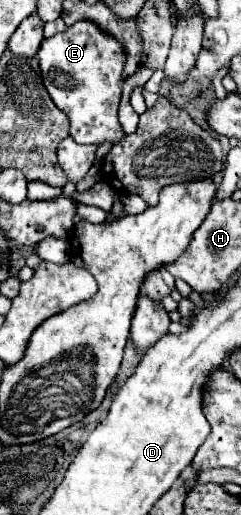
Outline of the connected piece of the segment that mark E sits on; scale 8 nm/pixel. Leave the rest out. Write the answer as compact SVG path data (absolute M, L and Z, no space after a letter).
M77 21L67 31L57 33L51 39L43 39L37 57L39 57L39 69L41 69L45 89L49 91L53 103L71 121L71 137L77 143L103 143L103 141L119 143L125 135L121 131L121 125L119 125L119 119L117 119L117 107L119 107L121 89L123 89L121 71L123 71L123 63L125 63L121 45L113 37L107 37L95 23Z

